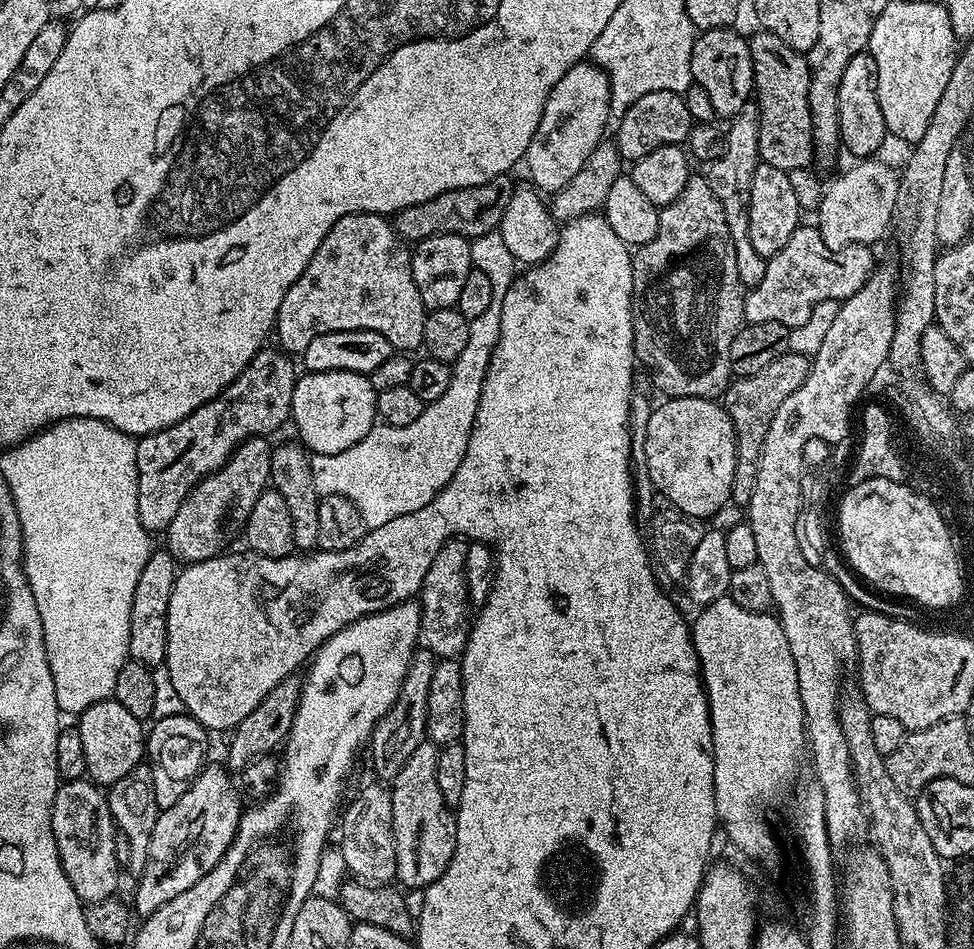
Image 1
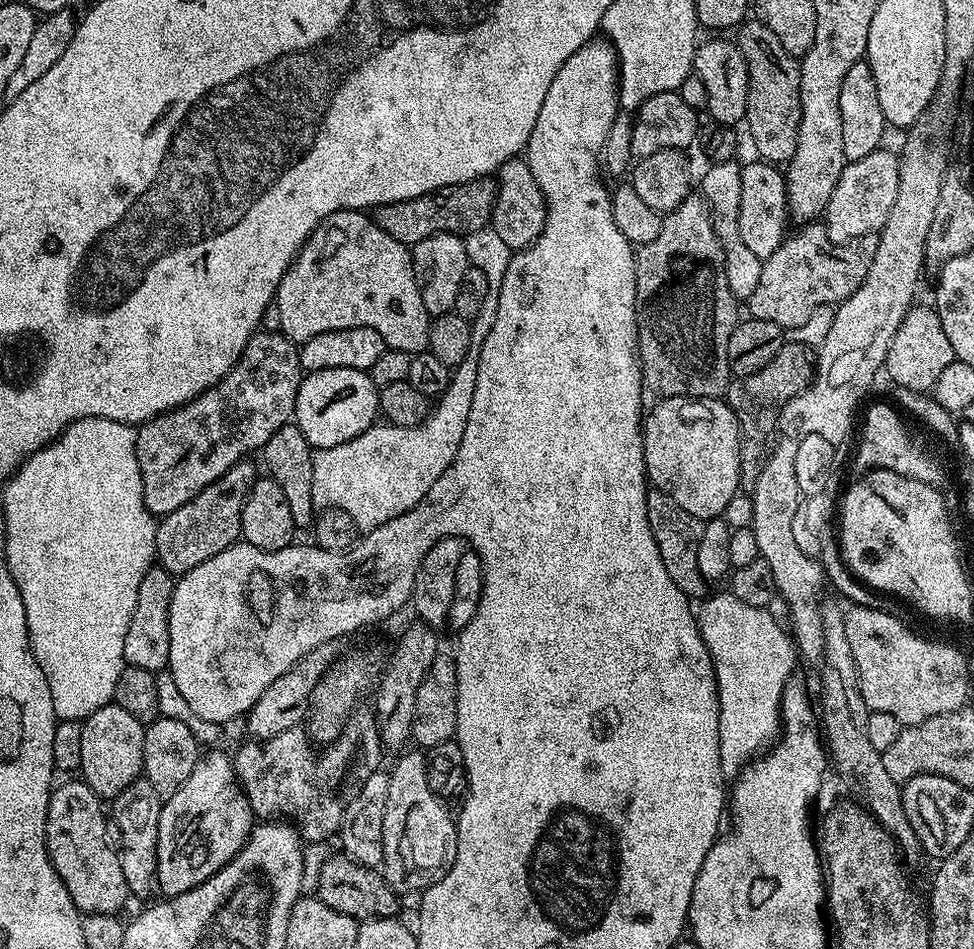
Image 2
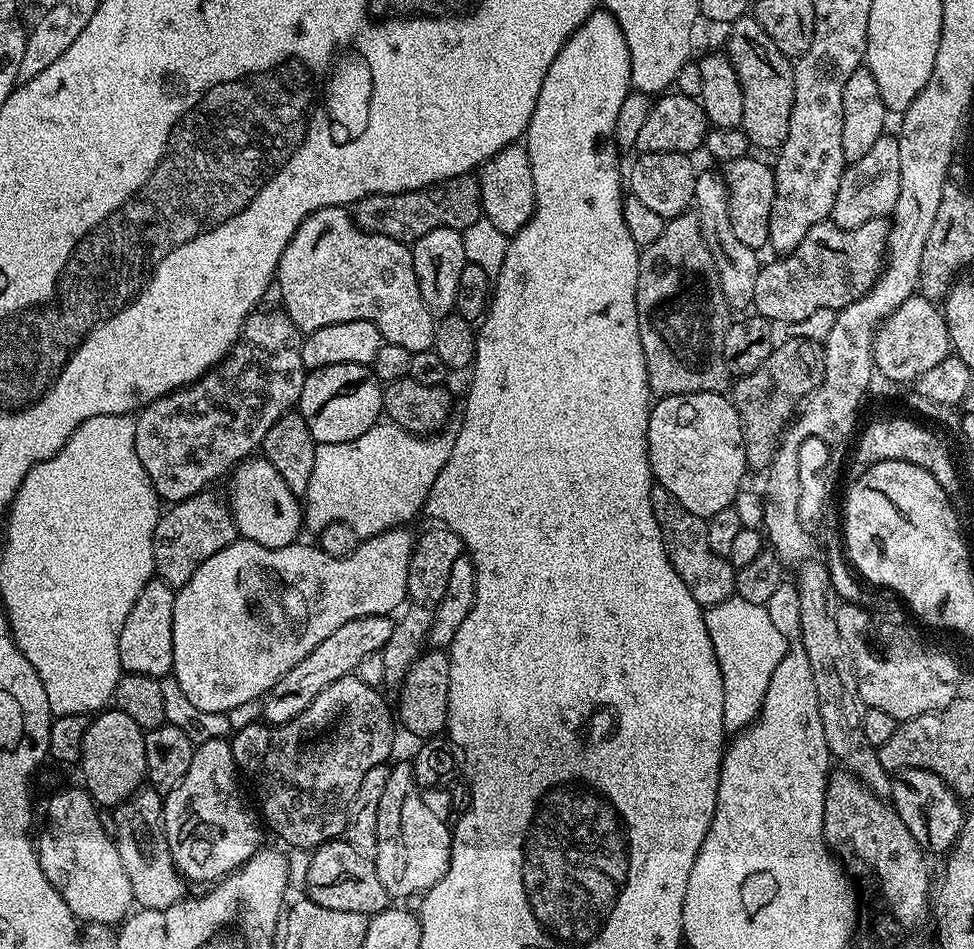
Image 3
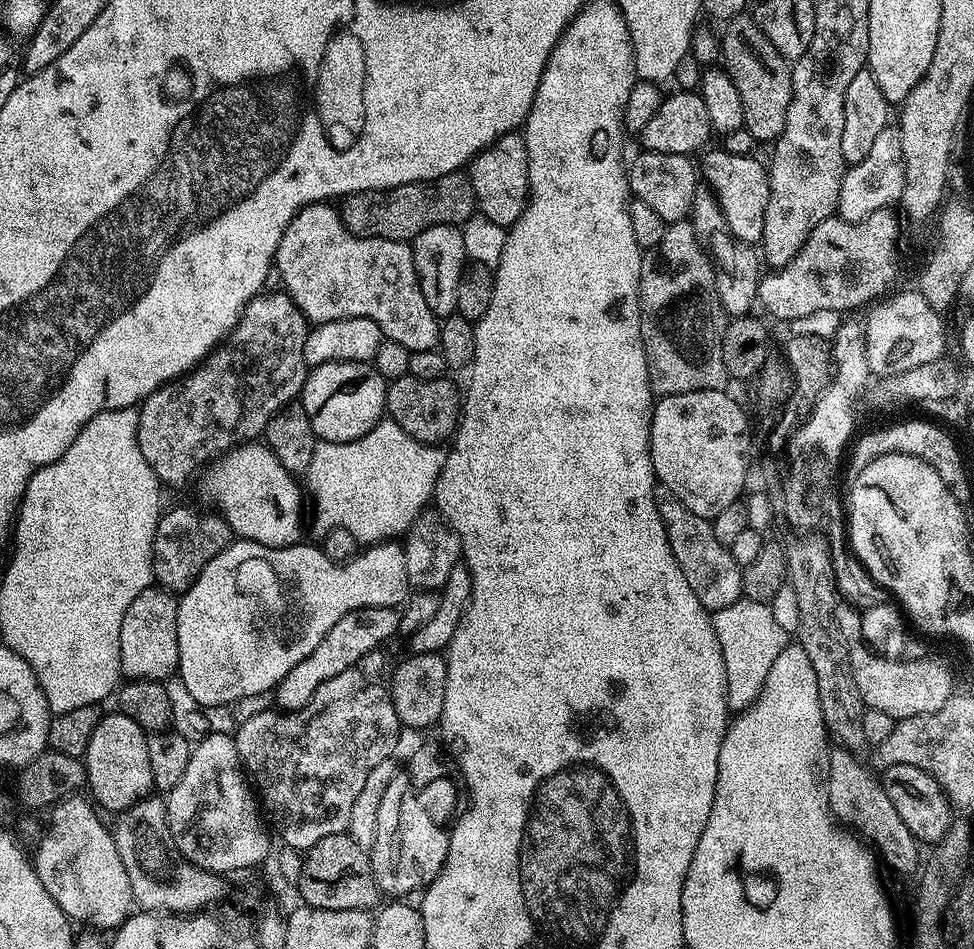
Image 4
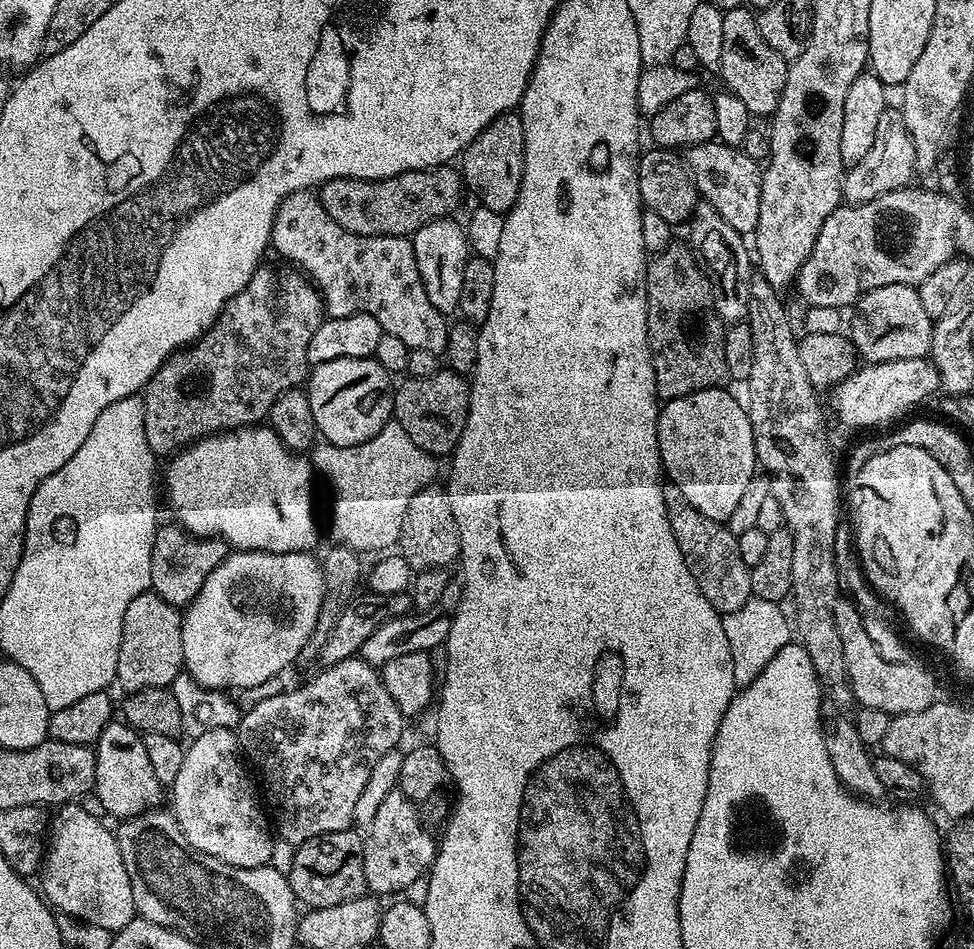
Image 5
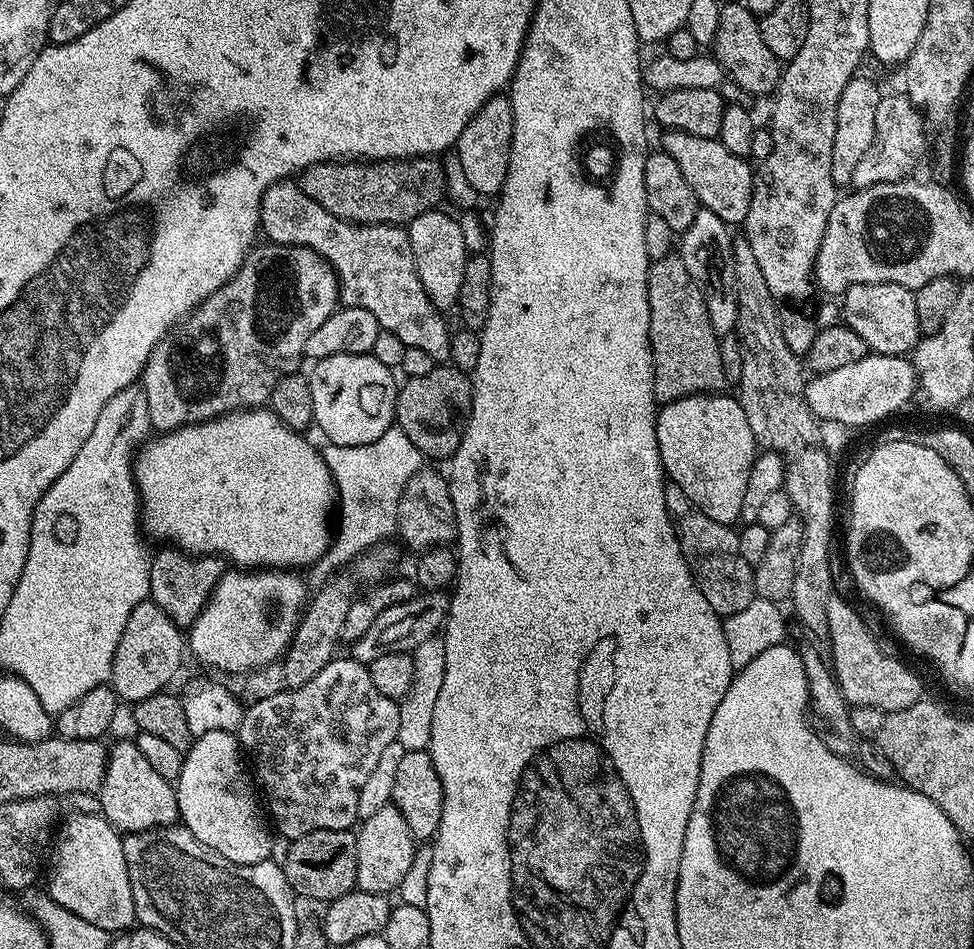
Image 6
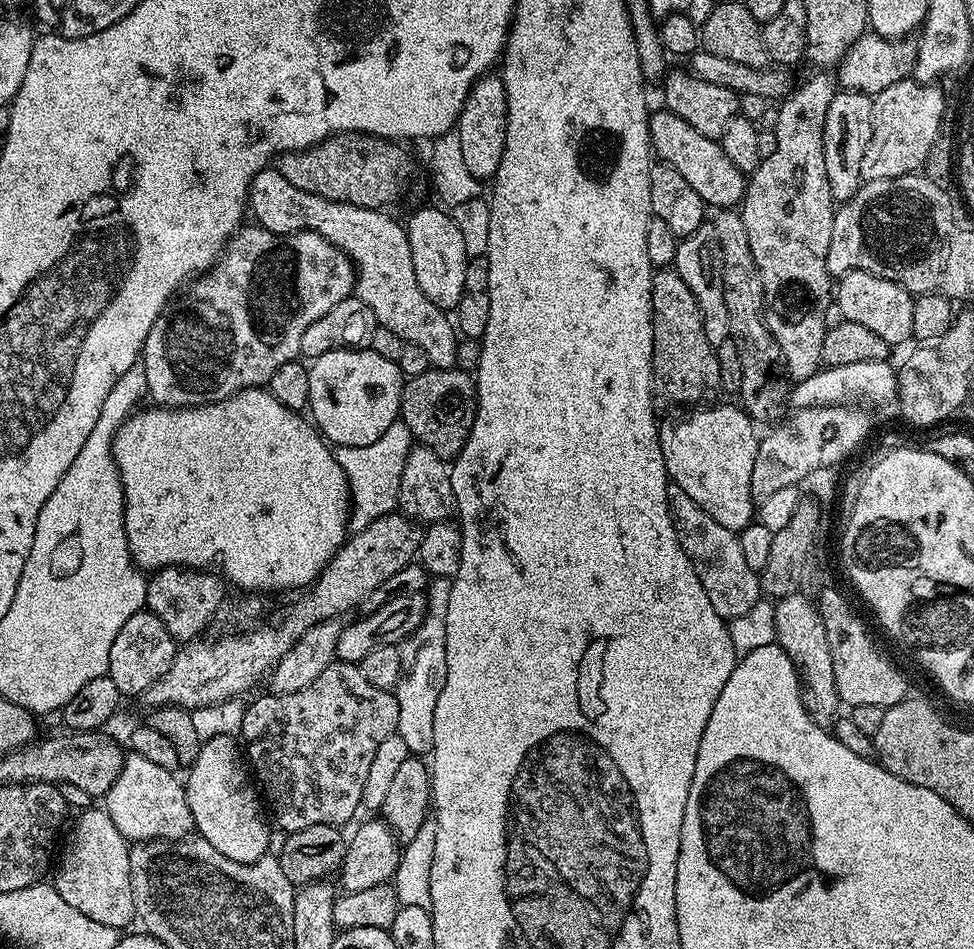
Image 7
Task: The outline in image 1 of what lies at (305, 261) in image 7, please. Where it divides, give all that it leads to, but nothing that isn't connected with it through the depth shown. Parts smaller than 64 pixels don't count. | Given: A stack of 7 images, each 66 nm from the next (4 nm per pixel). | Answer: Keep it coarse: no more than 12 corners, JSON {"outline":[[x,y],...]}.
{"outline":[[261,348],[210,402],[136,440],[138,518],[163,533],[203,476],[292,415]]}

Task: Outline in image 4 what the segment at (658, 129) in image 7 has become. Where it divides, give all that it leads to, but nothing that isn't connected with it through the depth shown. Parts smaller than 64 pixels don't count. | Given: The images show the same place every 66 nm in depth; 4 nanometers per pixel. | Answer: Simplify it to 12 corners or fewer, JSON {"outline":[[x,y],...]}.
{"outline":[[723,150],[698,172],[742,244],[759,245],[767,167]]}

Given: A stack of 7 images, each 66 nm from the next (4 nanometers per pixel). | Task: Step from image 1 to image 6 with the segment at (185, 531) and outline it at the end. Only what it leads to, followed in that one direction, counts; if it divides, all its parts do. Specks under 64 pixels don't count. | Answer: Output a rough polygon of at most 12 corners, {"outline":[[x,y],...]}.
{"outline":[[164,546],[149,597],[191,629],[225,574],[225,557]]}

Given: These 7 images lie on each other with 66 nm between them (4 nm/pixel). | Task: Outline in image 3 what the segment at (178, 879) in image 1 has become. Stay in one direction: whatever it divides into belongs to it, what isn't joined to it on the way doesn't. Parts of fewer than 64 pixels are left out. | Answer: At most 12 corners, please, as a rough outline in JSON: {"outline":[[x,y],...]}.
{"outline":[[227,739],[195,745],[163,797],[181,877],[216,882],[260,851]]}

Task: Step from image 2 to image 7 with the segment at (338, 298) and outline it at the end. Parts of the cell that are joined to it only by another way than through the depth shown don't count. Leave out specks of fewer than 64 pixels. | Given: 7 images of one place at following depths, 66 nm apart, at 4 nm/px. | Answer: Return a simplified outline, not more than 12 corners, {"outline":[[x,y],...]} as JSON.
{"outline":[[275,167],[248,188],[275,236],[316,232],[356,265],[377,325],[456,367],[458,332],[434,306],[403,223],[298,190]]}

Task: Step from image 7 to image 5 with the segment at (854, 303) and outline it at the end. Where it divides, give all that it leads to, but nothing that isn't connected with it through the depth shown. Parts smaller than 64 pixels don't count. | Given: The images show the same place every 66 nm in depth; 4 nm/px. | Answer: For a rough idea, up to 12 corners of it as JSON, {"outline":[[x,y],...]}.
{"outline":[[910,284],[854,305],[850,339],[869,364],[925,359],[934,321]]}

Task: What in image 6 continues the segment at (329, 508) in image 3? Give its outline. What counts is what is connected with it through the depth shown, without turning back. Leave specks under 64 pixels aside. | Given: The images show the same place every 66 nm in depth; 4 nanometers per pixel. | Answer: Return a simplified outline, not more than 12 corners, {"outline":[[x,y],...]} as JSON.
{"outline":[[406,430],[325,443],[338,519],[316,582],[387,541],[422,467]]}

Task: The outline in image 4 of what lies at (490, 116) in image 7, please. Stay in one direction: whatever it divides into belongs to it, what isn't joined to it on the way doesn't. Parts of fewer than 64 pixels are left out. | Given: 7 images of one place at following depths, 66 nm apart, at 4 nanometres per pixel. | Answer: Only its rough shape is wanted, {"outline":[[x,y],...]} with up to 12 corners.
{"outline":[[507,132],[466,168],[478,212],[506,230],[528,205],[528,151]]}

